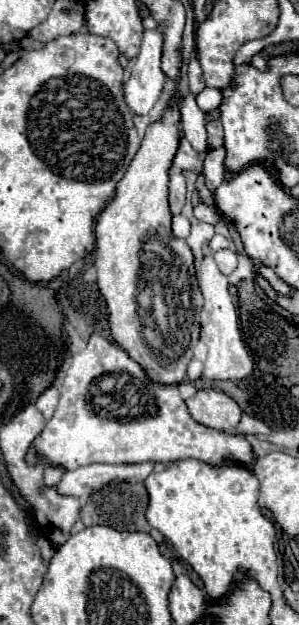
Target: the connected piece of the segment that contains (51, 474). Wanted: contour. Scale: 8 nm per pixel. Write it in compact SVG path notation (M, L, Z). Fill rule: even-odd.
M46 466L46 470L44 470L44 482L46 482L46 486L54 486L56 482L60 482L60 478L64 476L64 468L62 466Z

